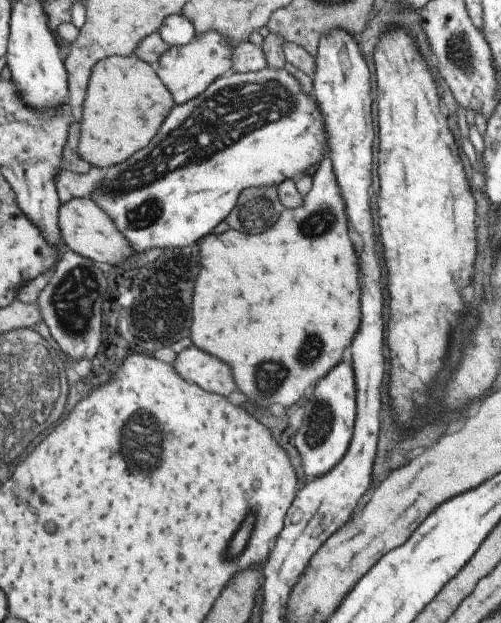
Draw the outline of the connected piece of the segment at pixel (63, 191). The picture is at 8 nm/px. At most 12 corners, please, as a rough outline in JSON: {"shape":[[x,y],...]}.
{"shape":[[91,166],[84,174],[60,168],[55,175],[59,203],[91,199],[104,169]]}

